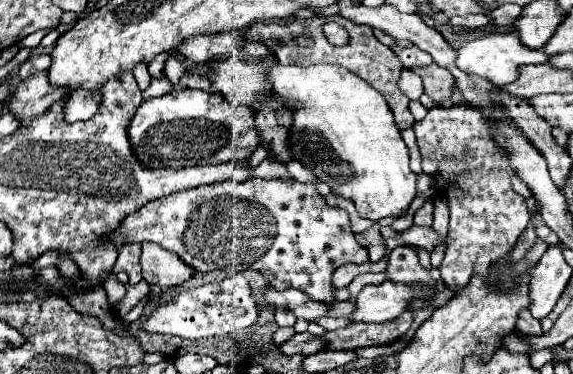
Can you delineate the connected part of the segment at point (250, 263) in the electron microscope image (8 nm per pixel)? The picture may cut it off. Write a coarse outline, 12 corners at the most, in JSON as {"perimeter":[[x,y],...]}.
{"perimeter":[[251,178],[147,202],[115,234],[201,274],[253,268],[335,304],[369,262],[315,184]]}

